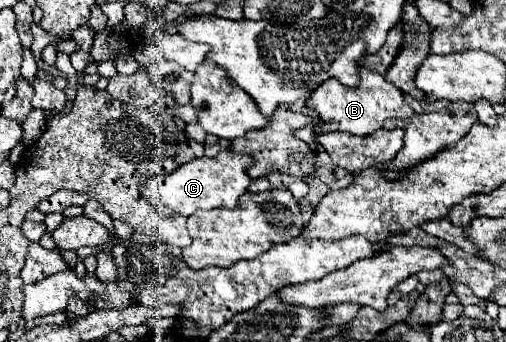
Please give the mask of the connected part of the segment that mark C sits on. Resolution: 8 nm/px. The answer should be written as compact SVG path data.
M230 149L220 151L216 157L200 157L194 159L182 167L178 167L170 175L158 175L148 179L142 185L142 195L150 199L156 207L170 207L178 211L180 215L188 217L198 209L234 209L238 203L238 197L248 189L250 177L246 175L246 169L254 163L250 155L238 155Z

